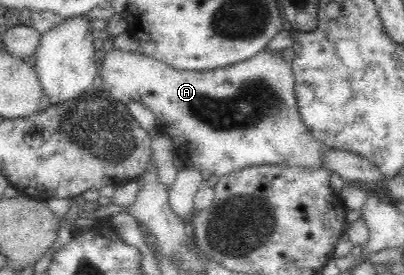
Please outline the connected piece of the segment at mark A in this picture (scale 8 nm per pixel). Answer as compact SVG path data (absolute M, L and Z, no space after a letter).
M270 47L264 48L263 51L260 51L256 56L252 58L243 60L243 62L230 64L228 67L223 68L214 68L213 70L208 71L184 71L184 70L175 70L167 65L164 61L156 60L155 58L146 56L140 52L126 52L123 50L118 50L112 48L111 51L104 52L101 60L102 68L100 68L100 76L102 76L102 88L106 93L108 93L108 98L116 103L124 103L136 101L141 102L154 112L156 117L156 126L155 129L159 132L167 134L172 139L173 145L175 146L176 156L183 160L184 163L191 162L196 168L183 170L178 170L174 182L168 187L168 203L172 207L172 211L176 216L181 219L187 220L190 218L191 213L193 212L193 198L198 190L199 186L202 184L202 178L198 170L207 170L210 175L215 174L216 176L224 176L228 172L234 170L238 171L247 166L254 165L275 165L275 164L284 164L288 167L304 167L304 168L325 168L323 164L323 152L326 150L326 146L322 144L310 131L309 128L303 123L303 120L300 116L300 111L298 108L296 93L295 93L295 78L293 77L293 71L291 64L287 64L282 57L282 52L272 50Z

